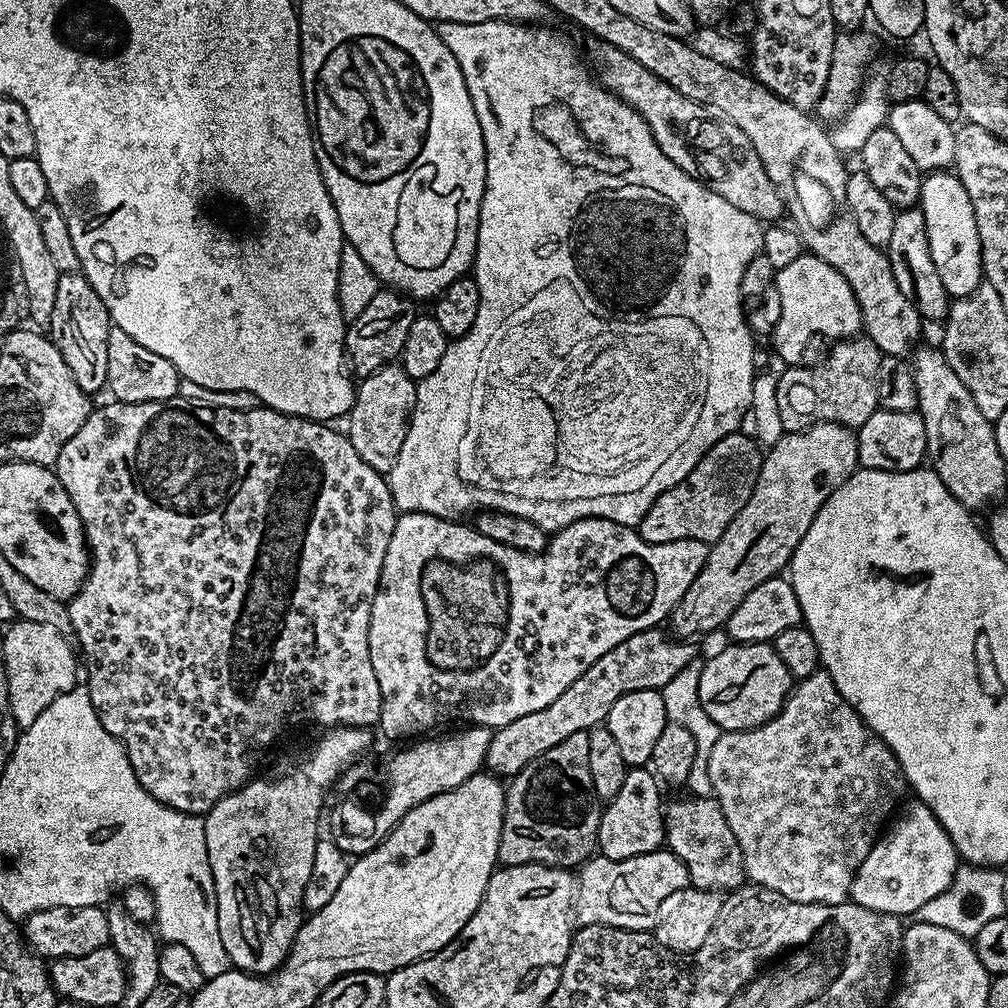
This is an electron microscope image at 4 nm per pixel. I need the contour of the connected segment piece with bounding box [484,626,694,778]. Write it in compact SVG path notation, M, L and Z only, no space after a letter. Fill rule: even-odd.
M660 626L647 628L626 638L626 642L618 642L614 650L602 654L602 658L598 658L598 662L594 662L594 666L590 666L590 670L586 670L578 682L570 685L566 694L558 694L550 706L534 714L526 714L526 718L514 718L514 722L495 729L486 750L484 768L500 778L516 776L530 762L534 762L538 754L546 754L546 750L558 746L558 742L570 738L570 734L588 732L603 725L610 714L610 706L614 706L622 694L647 688L663 690L666 682L670 682L678 670L694 660L692 648L688 645L691 643L667 631L664 633L664 630Z

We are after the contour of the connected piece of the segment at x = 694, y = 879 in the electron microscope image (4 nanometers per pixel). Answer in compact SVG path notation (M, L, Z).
M684 794L681 800L667 805L664 813L664 835L667 851L674 853L686 866L688 883L702 892L727 894L746 883L742 846L726 822L720 803L715 798Z

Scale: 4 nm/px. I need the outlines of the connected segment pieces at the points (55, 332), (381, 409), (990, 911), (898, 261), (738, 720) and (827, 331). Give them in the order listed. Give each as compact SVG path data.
M80 272L61 274L58 278L58 298L54 298L50 339L58 346L62 358L66 358L66 366L70 366L74 382L78 382L78 386L82 386L82 390L89 394L103 389L108 382L106 342L109 327L106 306L85 276Z
M391 364L372 372L363 377L357 385L356 400L346 418L346 435L359 457L379 472L387 474L397 461L416 403L416 385L417 383L398 364Z
M967 862L956 869L950 886L938 898L930 898L926 906L918 906L904 918L906 926L928 924L945 926L960 936L974 938L986 923L1005 915L1006 905L1002 902L1002 871L1000 868L981 868Z
M920 207L902 208L897 211L894 218L894 231L890 233L890 242L886 246L886 251L890 266L894 270L894 282L898 282L898 290L906 294L908 301L920 311L925 321L943 321L948 315L950 297L946 286L942 286L942 277L938 274L938 269L934 267L934 258L930 258L930 238L926 238L926 218Z
M738 644L727 645L721 652L716 652L708 661L703 661L700 677L698 678L698 702L702 702L702 710L714 718L716 725L726 732L750 730L762 726L770 718L780 712L780 707L788 700L794 687L794 677L786 670L782 658L767 644Z
M811 254L794 258L790 266L776 269L776 285L778 298L782 302L782 314L771 334L770 343L782 355L796 355L800 346L811 336L829 336L829 341L839 342L855 337L861 331L858 298L854 298L850 282L846 282L834 266L822 262L822 258Z

